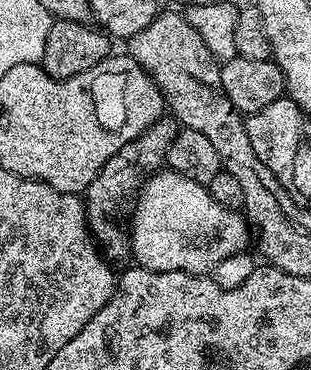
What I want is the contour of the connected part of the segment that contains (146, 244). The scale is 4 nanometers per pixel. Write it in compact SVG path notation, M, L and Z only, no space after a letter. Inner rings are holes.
M162 168L149 179L141 188L141 193L136 195L134 206L131 206L131 225L128 227L127 233L131 239L131 254L135 259L136 265L146 270L158 270L159 272L187 272L188 274L208 275L219 264L219 260L227 260L227 256L235 256L236 254L244 254L251 246L251 226L247 221L246 215L241 210L232 210L223 204L219 204L219 200L212 198L209 194L209 187L204 182L196 182L187 176L183 176L179 171L172 168Z

